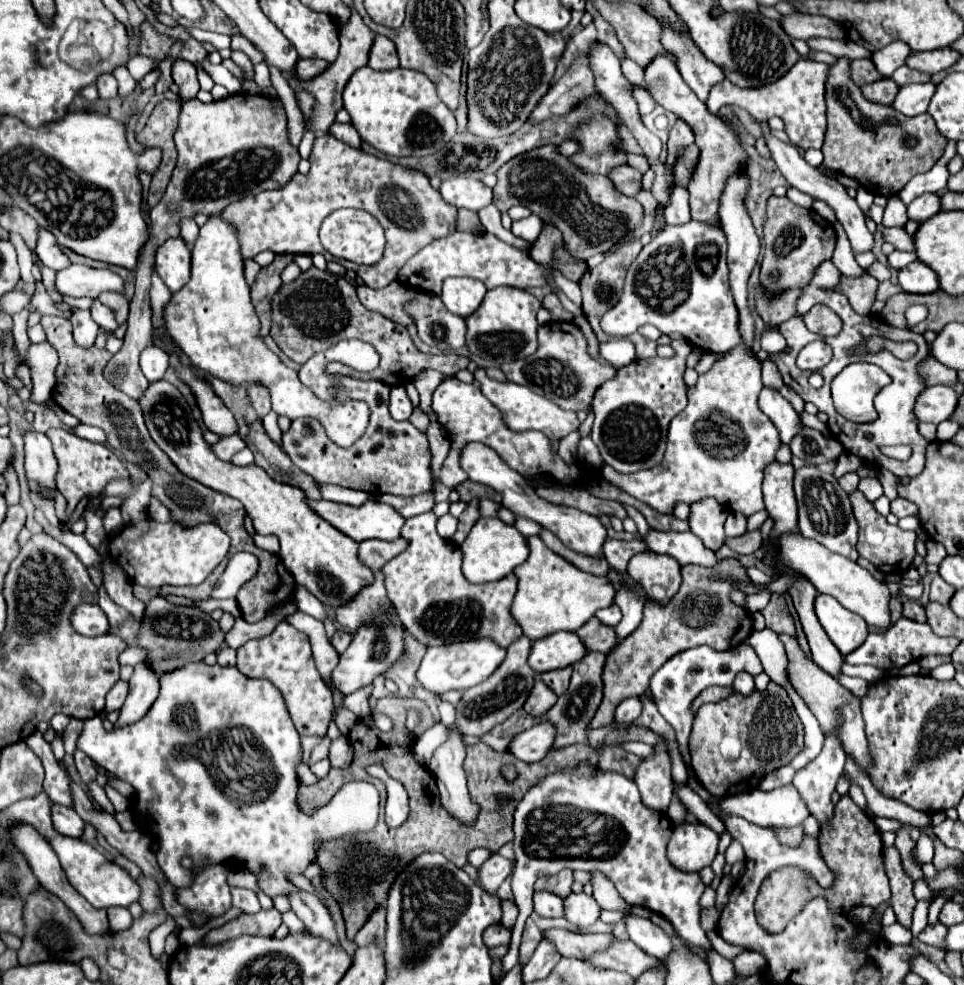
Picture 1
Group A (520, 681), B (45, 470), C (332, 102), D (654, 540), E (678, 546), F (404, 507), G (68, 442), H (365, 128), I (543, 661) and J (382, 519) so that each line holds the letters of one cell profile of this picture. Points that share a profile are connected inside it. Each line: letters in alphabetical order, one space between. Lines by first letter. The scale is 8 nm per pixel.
A
B
C
D E
F
G
H
I
J

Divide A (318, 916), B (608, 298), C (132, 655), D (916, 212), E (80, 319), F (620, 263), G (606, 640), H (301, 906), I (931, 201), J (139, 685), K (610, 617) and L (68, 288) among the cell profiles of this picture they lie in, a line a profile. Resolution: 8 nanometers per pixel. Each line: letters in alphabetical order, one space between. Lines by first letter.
A H
B F
C
D I
E
G
J
K
L

